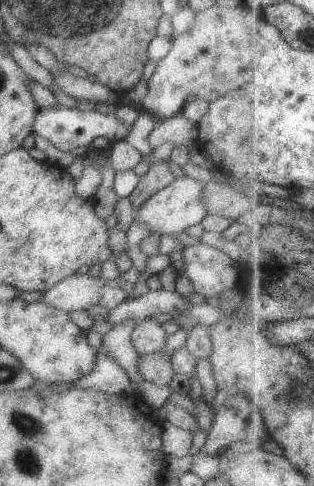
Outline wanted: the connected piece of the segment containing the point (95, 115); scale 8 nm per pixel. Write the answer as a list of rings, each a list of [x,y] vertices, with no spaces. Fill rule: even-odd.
[[[63,105],[55,108],[38,108],[35,115],[32,132],[47,139],[58,151],[70,152],[76,147],[84,147],[91,143],[95,137],[104,137],[108,144],[122,141],[128,135],[132,125],[118,120],[114,114],[100,114],[94,110],[83,112],[75,107],[68,109]]]

